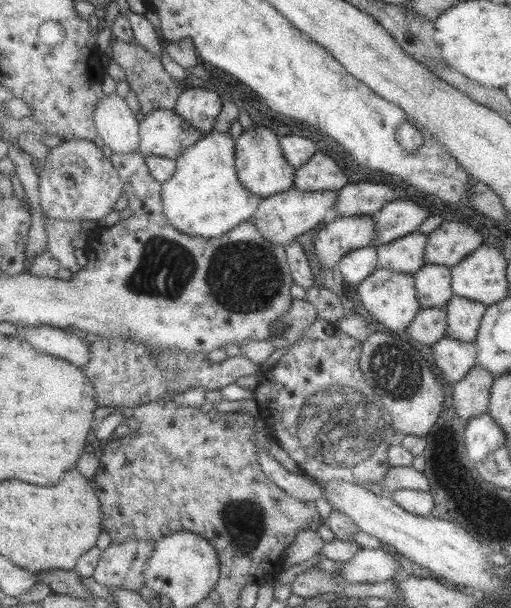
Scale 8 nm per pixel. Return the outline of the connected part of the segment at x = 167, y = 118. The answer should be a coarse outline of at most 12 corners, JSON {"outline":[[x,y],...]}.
{"outline":[[175,110],[140,121],[139,153],[177,160],[204,135]]}

